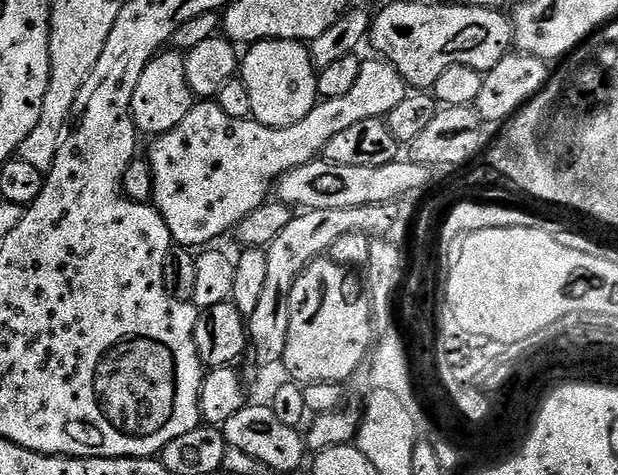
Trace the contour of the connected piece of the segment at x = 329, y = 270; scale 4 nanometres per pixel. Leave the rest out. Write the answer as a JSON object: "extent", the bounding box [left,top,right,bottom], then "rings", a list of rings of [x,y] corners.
{"extent":[282,257,374,384],"rings":[[[321,257],[309,263],[292,284],[288,296],[290,325],[282,360],[291,382],[343,384],[369,358],[374,343],[372,304],[361,280],[359,283],[352,275],[349,268]]]}

